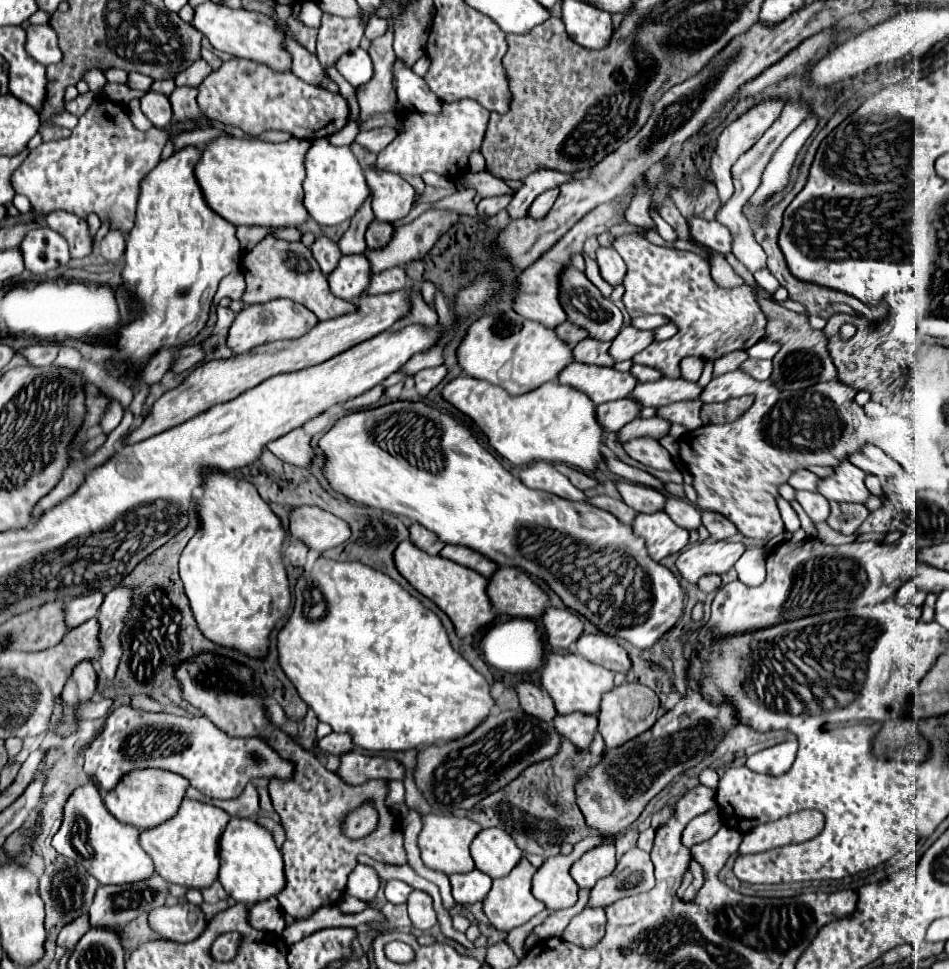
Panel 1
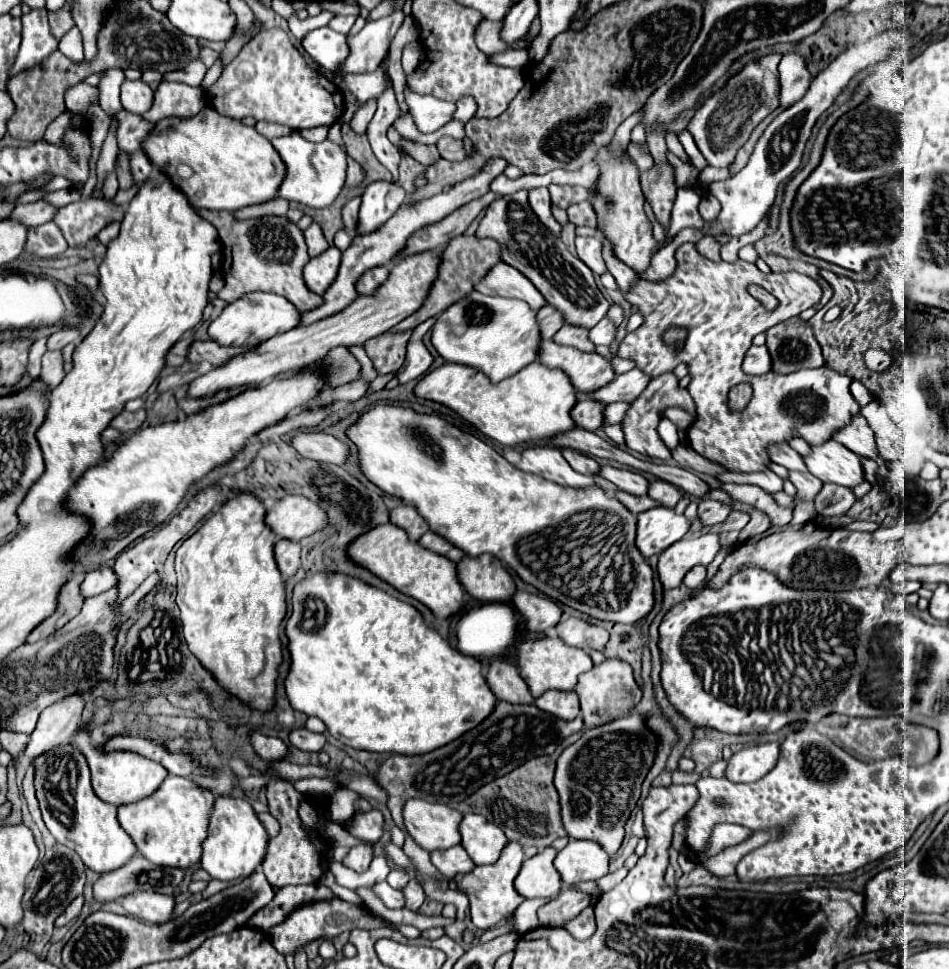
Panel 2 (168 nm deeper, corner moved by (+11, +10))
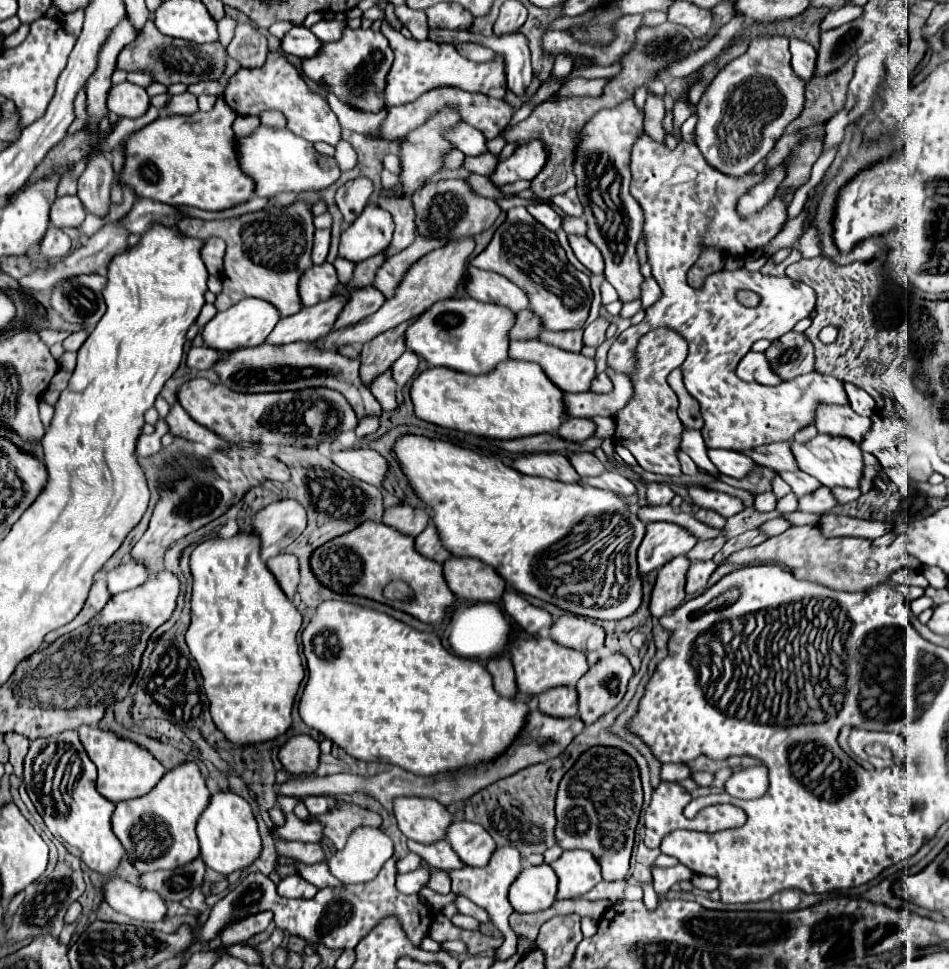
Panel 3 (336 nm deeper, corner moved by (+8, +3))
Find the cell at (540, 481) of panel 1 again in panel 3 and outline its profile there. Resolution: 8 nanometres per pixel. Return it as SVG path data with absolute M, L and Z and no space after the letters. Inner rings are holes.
M562 453L520 455L514 461L514 469L518 469L524 475L548 477L548 479L562 481L562 483L580 483L580 475L574 471L570 461Z

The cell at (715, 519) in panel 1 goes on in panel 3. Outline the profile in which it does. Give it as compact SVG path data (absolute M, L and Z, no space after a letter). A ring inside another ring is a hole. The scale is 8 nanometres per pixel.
M698 509L696 519L708 527L714 527L714 529L722 529L726 523L726 519L722 515L718 515L716 511L710 511L710 509Z

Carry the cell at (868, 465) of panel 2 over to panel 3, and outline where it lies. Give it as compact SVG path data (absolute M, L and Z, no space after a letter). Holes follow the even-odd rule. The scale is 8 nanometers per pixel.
M864 453L864 473L862 473L862 481L860 481L860 489L862 493L868 493L872 489L872 483L876 479L876 475L880 473L880 463L872 453Z

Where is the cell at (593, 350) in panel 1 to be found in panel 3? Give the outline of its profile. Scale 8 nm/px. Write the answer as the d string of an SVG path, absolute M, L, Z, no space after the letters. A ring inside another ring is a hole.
M576 329L576 331L544 331L540 339L548 345L554 345L558 349L572 351L572 353L580 353L584 347L582 329Z

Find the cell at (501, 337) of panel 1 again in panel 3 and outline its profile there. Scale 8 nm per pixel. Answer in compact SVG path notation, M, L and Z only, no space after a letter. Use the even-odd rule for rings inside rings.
M468 295L462 299L444 299L424 311L422 317L406 331L406 345L434 367L448 367L470 375L486 375L510 359L510 329L514 325L516 313L508 307L482 303ZM448 337L456 337L454 343L450 343Z

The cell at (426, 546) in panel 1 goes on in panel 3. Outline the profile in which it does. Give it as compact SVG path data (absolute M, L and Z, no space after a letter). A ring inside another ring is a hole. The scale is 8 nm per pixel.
M396 505L396 507L386 509L382 521L404 535L416 537L426 529L428 513L424 509L414 509L408 505Z

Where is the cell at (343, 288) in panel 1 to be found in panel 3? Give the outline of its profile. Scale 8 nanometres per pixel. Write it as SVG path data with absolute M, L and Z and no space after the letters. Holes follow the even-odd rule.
M326 261L322 265L312 265L300 277L300 299L304 307L316 305L320 301L330 299L338 285L340 281L332 263Z

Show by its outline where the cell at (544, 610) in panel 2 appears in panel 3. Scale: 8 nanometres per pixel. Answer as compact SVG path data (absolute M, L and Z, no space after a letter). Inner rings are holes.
M504 593L502 597L504 611L528 633L538 635L540 629L550 629L554 619L548 611L530 605L522 595L518 593Z

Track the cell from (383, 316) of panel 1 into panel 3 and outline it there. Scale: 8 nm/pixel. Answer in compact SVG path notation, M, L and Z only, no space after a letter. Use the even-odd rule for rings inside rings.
M456 239L456 241L450 241L450 245L434 249L432 253L424 255L418 263L414 263L406 271L404 279L396 287L394 297L390 297L376 313L372 313L370 317L364 317L362 321L358 321L354 325L348 325L348 327L342 327L342 329L336 329L336 331L324 335L322 339L314 341L314 345L320 349L328 349L328 351L338 351L344 345L364 345L364 343L372 341L374 337L378 337L380 333L394 329L396 325L400 325L412 317L422 315L422 311L430 309L434 303L448 299L456 293L456 287L464 275L464 269L466 269L466 263L468 263L472 251L474 251L472 239Z

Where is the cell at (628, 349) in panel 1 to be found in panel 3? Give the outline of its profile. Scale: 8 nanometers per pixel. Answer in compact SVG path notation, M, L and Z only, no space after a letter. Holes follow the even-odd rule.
M598 317L594 323L584 327L584 345L588 347L600 347L606 341L606 329L608 329L608 321L604 317Z

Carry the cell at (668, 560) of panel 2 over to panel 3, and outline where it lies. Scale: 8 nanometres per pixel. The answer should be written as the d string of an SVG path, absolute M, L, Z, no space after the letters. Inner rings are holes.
M682 555L682 557L674 557L670 565L664 565L658 571L658 579L652 591L652 599L650 599L650 613L654 617L662 617L668 609L676 609L684 603L686 573L692 563L694 561Z

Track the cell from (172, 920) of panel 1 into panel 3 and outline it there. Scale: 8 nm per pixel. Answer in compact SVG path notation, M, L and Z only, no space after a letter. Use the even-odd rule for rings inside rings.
M120 877L106 881L104 901L118 913L146 923L162 921L168 913L168 907L158 893L138 889L138 885L132 885Z

